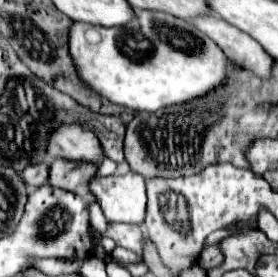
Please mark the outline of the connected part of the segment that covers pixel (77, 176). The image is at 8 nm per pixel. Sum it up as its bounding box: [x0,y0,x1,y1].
[50,159,98,191]

